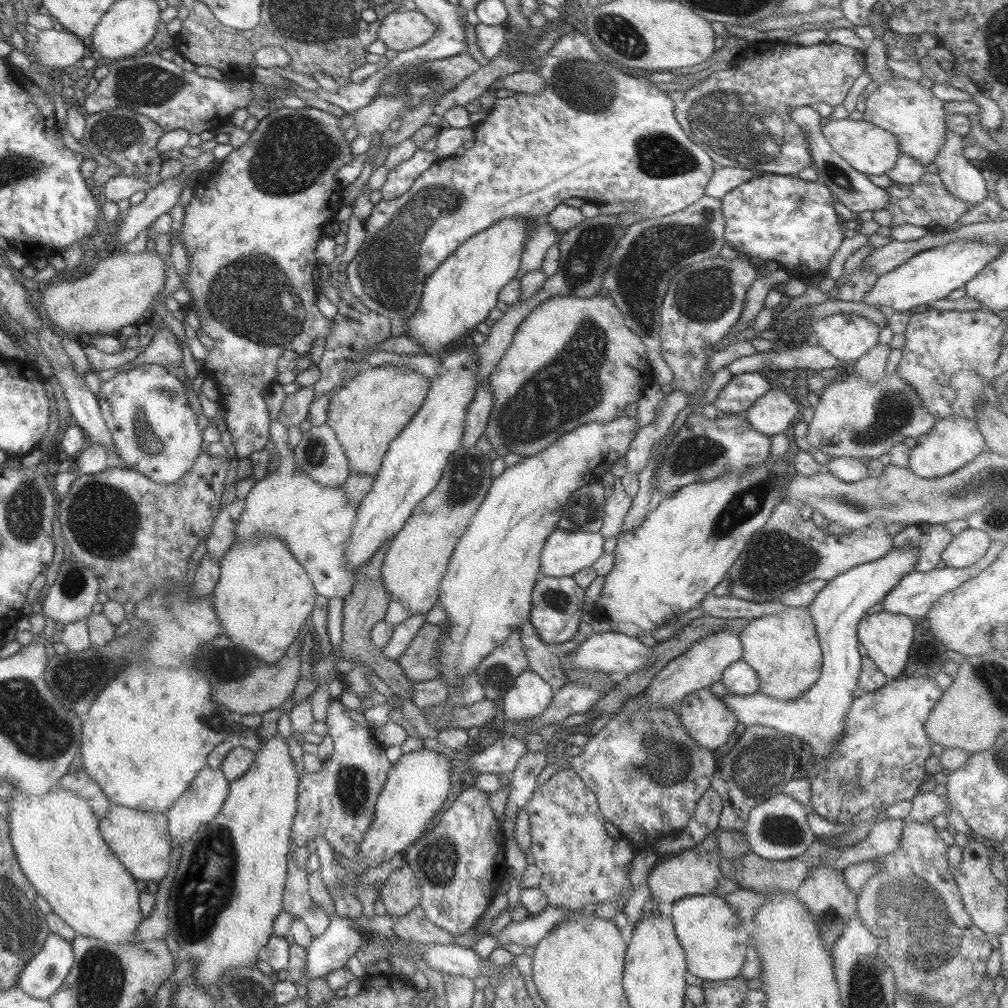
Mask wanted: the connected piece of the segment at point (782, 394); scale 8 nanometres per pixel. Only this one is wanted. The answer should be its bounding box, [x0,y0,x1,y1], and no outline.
[744,387,800,437]

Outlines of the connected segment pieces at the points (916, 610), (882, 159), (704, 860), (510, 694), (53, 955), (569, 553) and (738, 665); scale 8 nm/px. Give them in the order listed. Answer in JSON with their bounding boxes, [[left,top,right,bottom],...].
[[882,542,1003,620],[820,118,899,176],[645,833,720,916],[501,669,553,721],[16,933,72,1001],[539,529,604,577],[720,660,759,696]]

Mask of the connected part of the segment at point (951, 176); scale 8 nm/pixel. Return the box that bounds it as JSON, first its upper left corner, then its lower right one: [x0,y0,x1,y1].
[931,130,989,210]

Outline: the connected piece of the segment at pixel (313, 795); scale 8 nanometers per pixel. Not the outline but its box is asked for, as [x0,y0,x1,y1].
[289,699,392,860]

